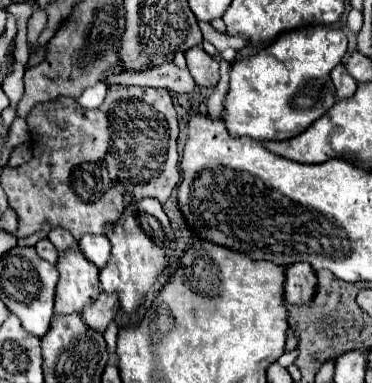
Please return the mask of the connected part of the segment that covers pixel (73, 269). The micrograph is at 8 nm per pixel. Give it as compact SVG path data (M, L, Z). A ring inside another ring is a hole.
M64 251L56 263L60 281L56 285L56 315L82 313L100 295L98 267L94 267L80 251Z

